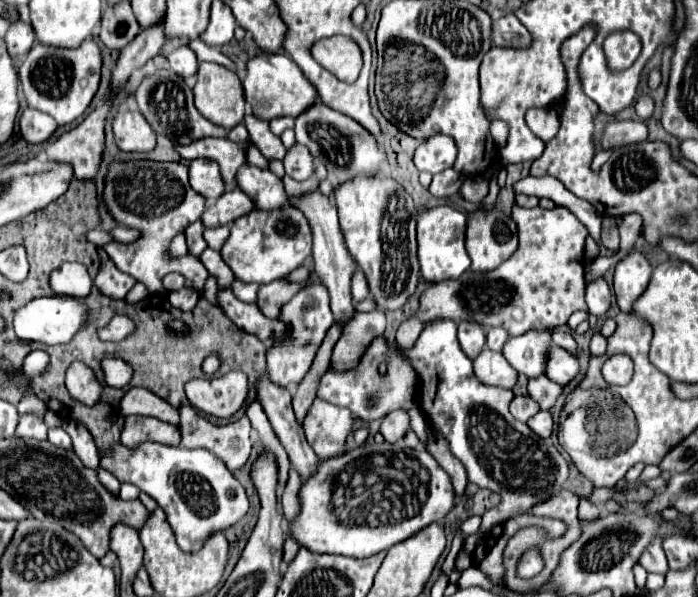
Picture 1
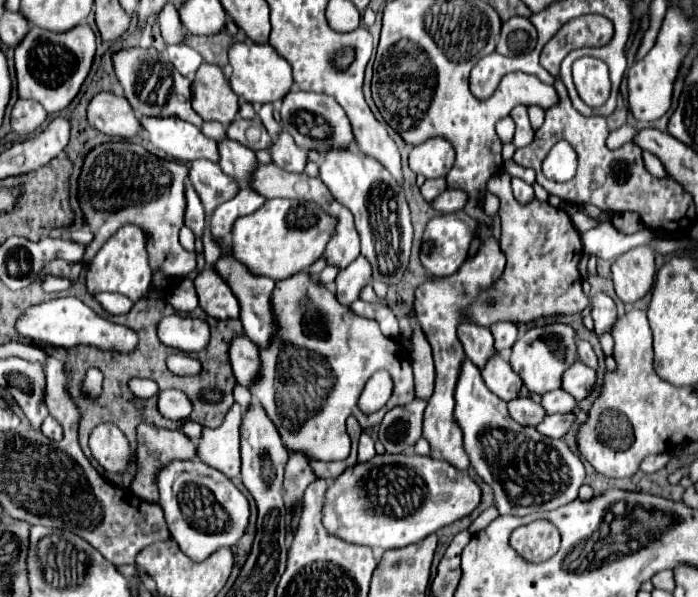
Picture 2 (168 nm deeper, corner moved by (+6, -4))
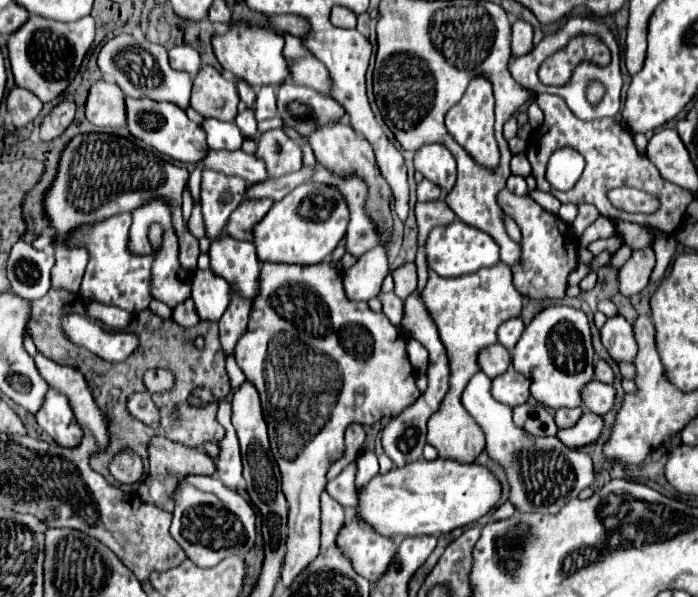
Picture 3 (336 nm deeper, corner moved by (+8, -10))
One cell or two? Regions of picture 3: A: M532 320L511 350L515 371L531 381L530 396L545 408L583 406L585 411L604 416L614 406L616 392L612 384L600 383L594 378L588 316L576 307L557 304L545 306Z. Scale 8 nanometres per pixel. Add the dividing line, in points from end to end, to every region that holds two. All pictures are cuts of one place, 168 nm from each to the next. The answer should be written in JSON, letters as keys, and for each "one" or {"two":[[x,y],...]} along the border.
{"A":{"two":[[593,378],[580,389],[582,405]]}}

